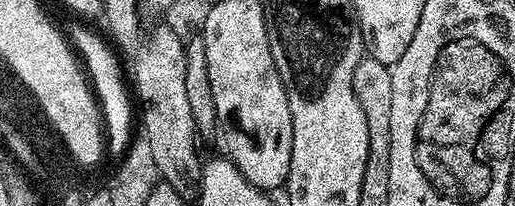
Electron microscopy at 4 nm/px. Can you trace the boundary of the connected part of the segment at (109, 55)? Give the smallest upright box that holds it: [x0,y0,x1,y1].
[62,17,134,157]

